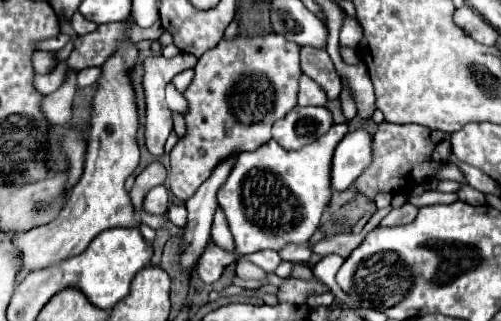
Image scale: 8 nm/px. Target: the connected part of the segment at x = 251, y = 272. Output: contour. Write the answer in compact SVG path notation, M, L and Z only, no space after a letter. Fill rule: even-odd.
M241 259L241 261L237 261L237 275L241 277L241 279L265 279L265 271L261 269L261 267L257 267L257 265L253 265L251 261L247 261L247 259Z

